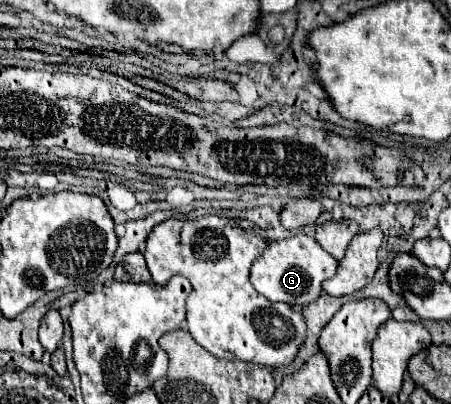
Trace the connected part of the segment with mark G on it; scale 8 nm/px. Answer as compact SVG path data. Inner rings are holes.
M298 233L294 237L268 243L264 253L250 267L250 283L256 287L256 291L266 295L268 301L282 301L302 307L322 293L322 281L332 277L336 273L336 267L338 261L326 253L316 243L316 239Z

